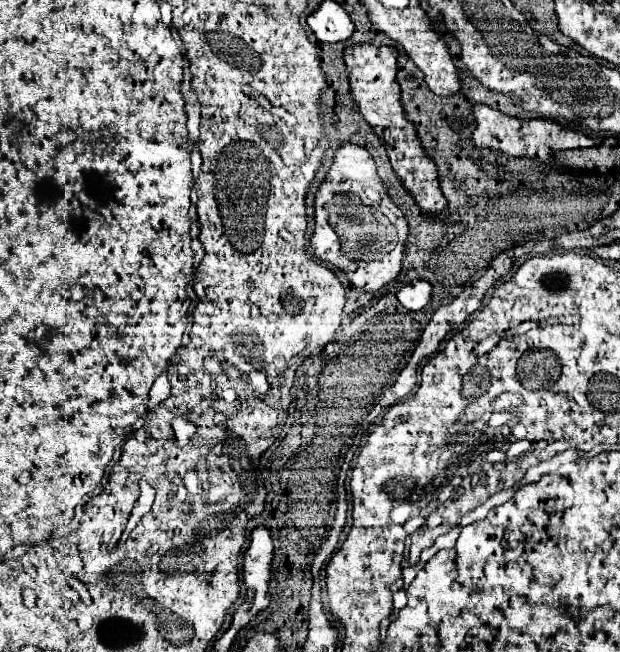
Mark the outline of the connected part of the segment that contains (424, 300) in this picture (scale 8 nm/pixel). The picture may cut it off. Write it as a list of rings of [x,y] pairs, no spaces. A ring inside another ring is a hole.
[[[414,280],[408,286],[404,286],[396,298],[406,310],[422,310],[430,302],[432,286],[426,280]]]

